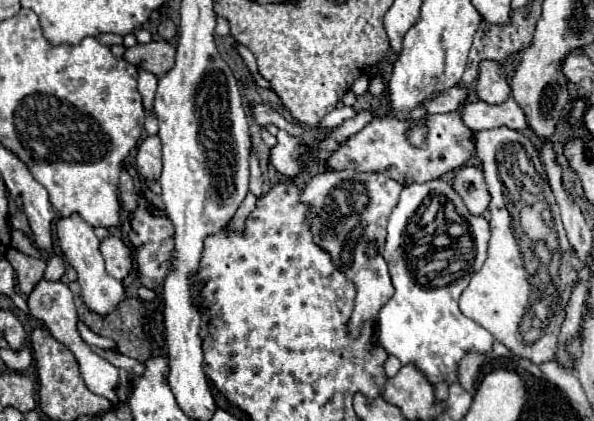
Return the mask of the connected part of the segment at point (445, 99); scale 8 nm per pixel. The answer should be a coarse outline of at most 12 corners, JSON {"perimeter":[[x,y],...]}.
{"perimeter":[[446,89],[426,101],[426,113],[450,113],[464,103],[468,91]]}

